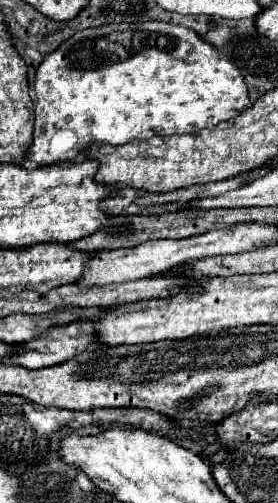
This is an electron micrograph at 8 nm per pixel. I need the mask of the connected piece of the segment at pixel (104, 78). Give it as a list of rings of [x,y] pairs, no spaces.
[[[160,21],[108,23],[108,25],[98,25],[98,27],[90,27],[90,29],[74,33],[56,51],[52,51],[40,63],[40,67],[36,69],[34,95],[36,95],[36,103],[34,103],[34,139],[28,145],[28,149],[24,153],[24,159],[34,161],[36,165],[55,164],[61,160],[82,157],[82,153],[86,149],[90,149],[92,145],[124,145],[124,143],[130,143],[130,141],[136,141],[136,139],[150,139],[152,135],[198,133],[200,129],[214,127],[220,121],[228,121],[228,119],[236,117],[236,113],[240,113],[242,109],[246,109],[250,105],[248,89],[246,89],[246,85],[242,81],[240,71],[236,69],[236,65],[232,65],[232,61],[228,61],[226,57],[220,57],[220,53],[216,53],[216,49],[212,49],[212,45],[208,45],[204,39],[200,39],[192,29],[184,29],[180,25],[168,25],[168,23],[160,23]]]

